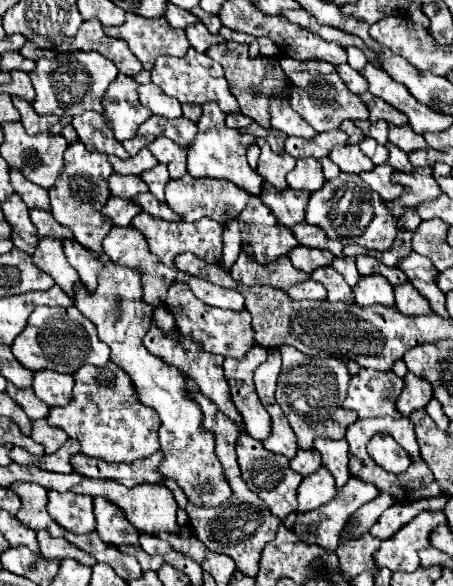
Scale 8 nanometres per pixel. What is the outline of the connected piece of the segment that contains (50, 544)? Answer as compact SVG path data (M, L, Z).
M37 532L37 540L39 540L39 552L43 558L57 558L57 560L73 558L85 566L93 566L97 562L93 556L87 556L87 552L75 548L65 538L53 538L49 532Z

